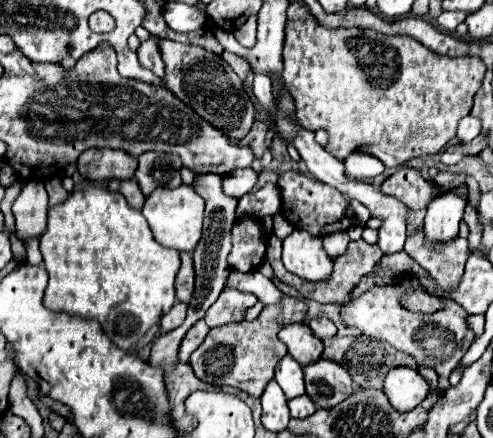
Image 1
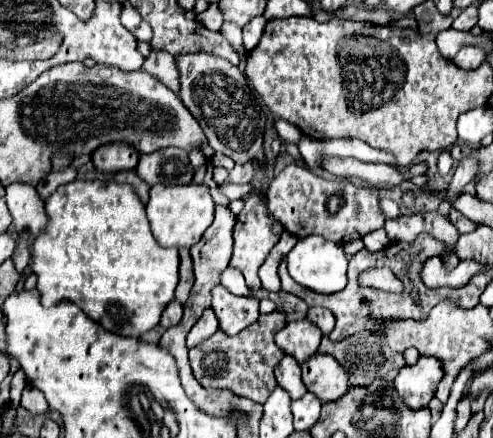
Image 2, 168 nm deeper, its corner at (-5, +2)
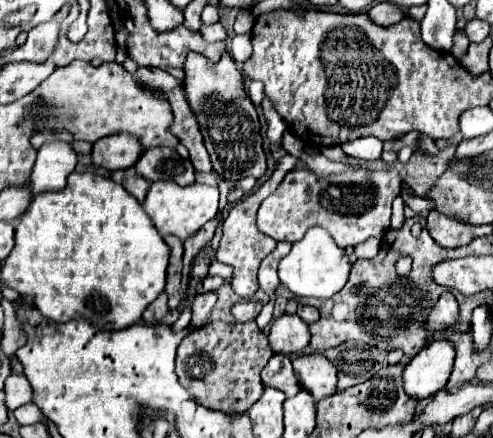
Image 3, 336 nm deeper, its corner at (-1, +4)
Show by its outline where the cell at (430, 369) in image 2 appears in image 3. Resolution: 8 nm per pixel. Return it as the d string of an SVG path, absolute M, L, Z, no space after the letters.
M447 340L431 342L423 348L403 372L405 392L413 398L429 398L443 390L451 376L451 364L455 360L455 346Z

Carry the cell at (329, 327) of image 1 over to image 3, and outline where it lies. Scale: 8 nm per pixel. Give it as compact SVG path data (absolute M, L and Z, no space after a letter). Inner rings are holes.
M299 304L297 316L299 316L305 324L313 324L313 322L319 320L319 310L313 308L313 306L303 306L303 304ZM313 318L317 318L317 320L313 320Z

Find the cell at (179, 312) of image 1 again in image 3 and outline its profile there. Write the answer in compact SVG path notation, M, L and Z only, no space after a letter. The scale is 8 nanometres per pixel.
M161 292L161 294L145 308L143 320L145 320L147 324L157 324L167 312L169 312L169 308L167 308L167 296L165 296L165 292Z

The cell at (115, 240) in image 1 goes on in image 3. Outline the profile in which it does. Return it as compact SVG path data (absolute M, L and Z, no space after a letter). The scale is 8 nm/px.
M73 172L69 176L69 182L63 190L59 192L43 192L39 196L35 196L31 200L31 204L27 206L27 210L19 216L17 226L15 226L15 246L11 250L11 254L5 258L3 264L3 284L17 288L21 294L31 296L37 310L53 320L53 322L67 322L67 320L77 320L77 318L87 318L89 322L97 324L99 328L111 328L111 330L123 330L135 322L141 320L143 310L163 292L165 288L165 270L167 270L167 260L169 260L169 248L163 242L163 236L155 230L153 222L149 220L149 216L145 214L143 206L127 194L127 190L121 188L121 184L115 184L111 178L103 178L91 172Z

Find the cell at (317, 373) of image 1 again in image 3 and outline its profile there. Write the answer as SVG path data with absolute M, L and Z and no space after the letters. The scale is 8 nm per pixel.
M307 354L293 360L295 376L299 378L299 384L319 402L331 394L335 394L337 384L337 372L333 364L323 354Z

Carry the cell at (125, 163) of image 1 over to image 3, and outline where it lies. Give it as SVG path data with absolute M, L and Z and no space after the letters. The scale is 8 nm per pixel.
M117 132L103 140L97 140L93 144L91 158L93 158L93 166L113 172L113 170L131 168L143 152L145 152L145 148L139 144L139 140L135 136Z

